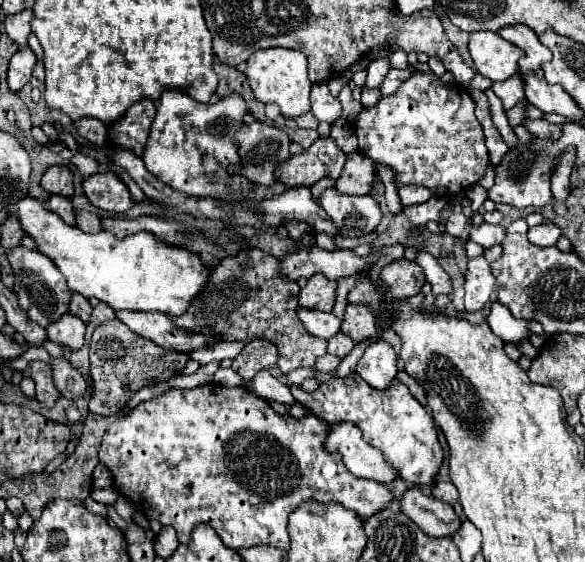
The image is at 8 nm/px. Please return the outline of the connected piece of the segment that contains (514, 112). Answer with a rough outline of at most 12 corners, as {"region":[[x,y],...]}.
{"region":[[524,103],[506,111],[510,125],[520,125],[524,115]]}

